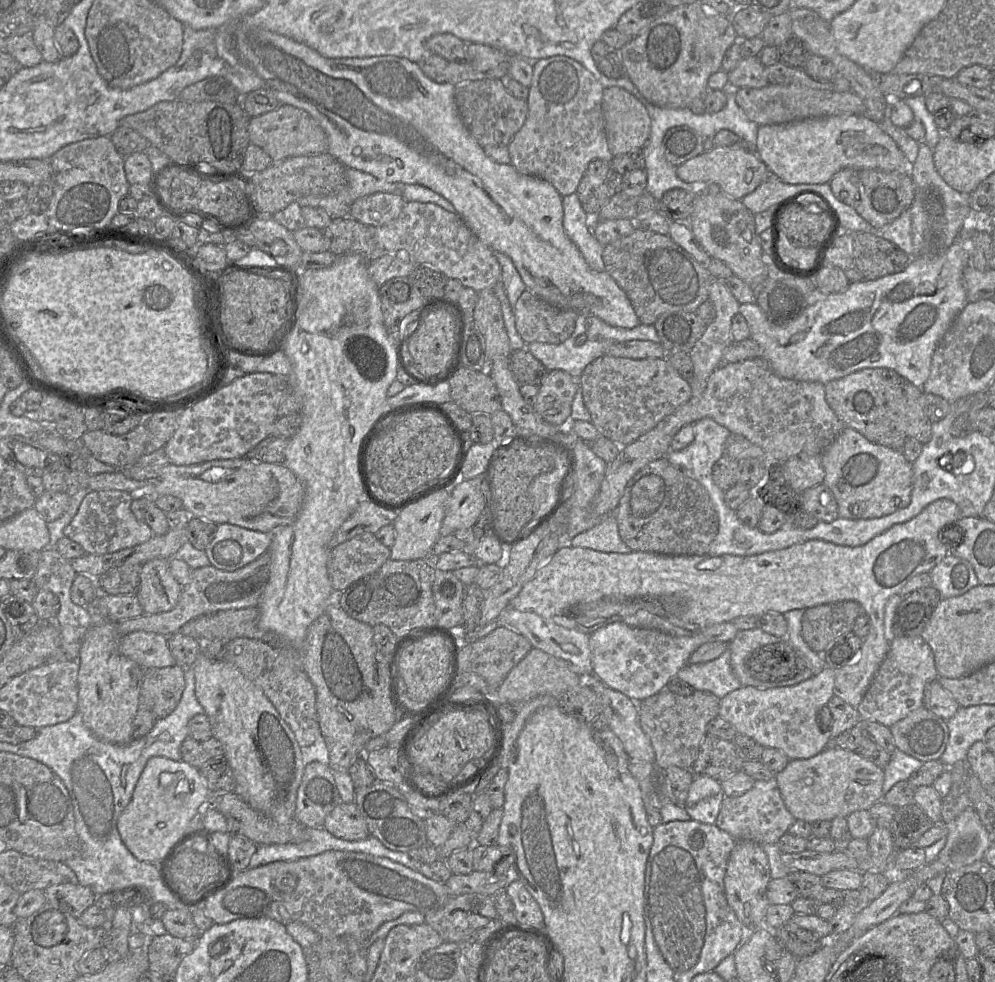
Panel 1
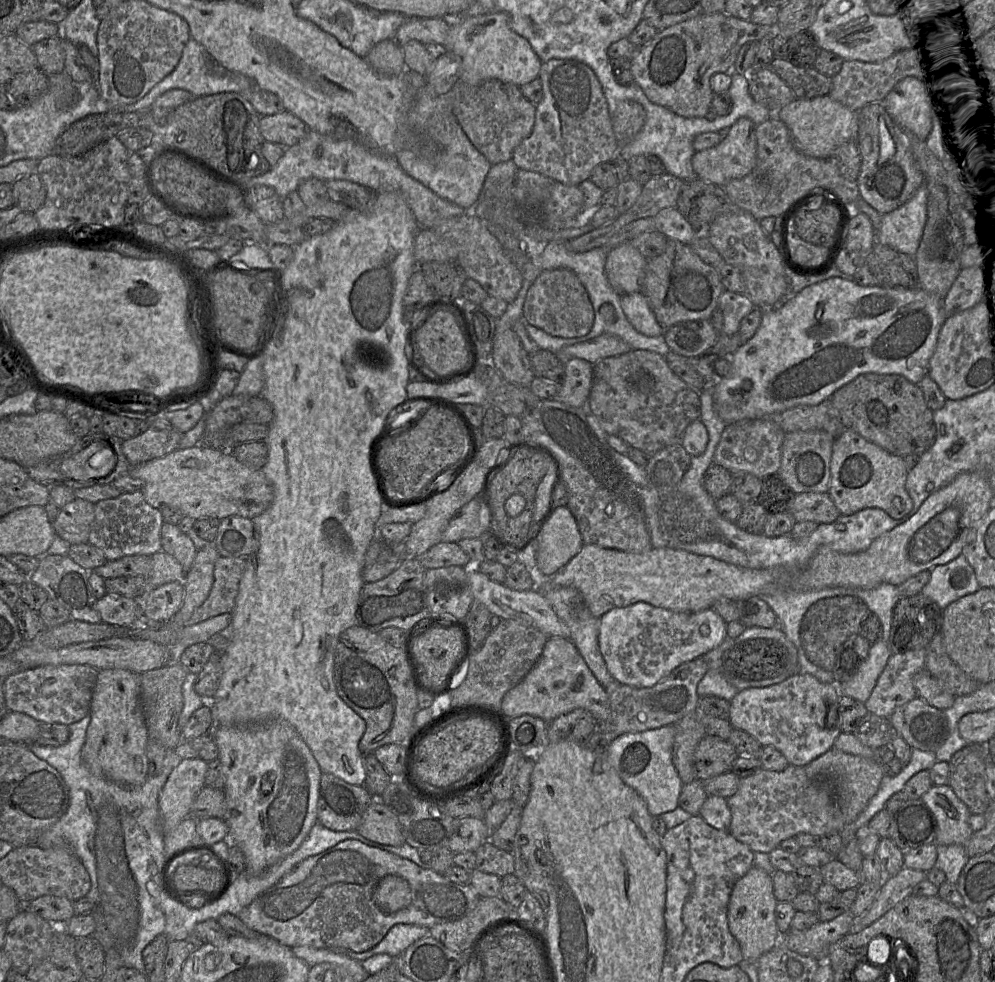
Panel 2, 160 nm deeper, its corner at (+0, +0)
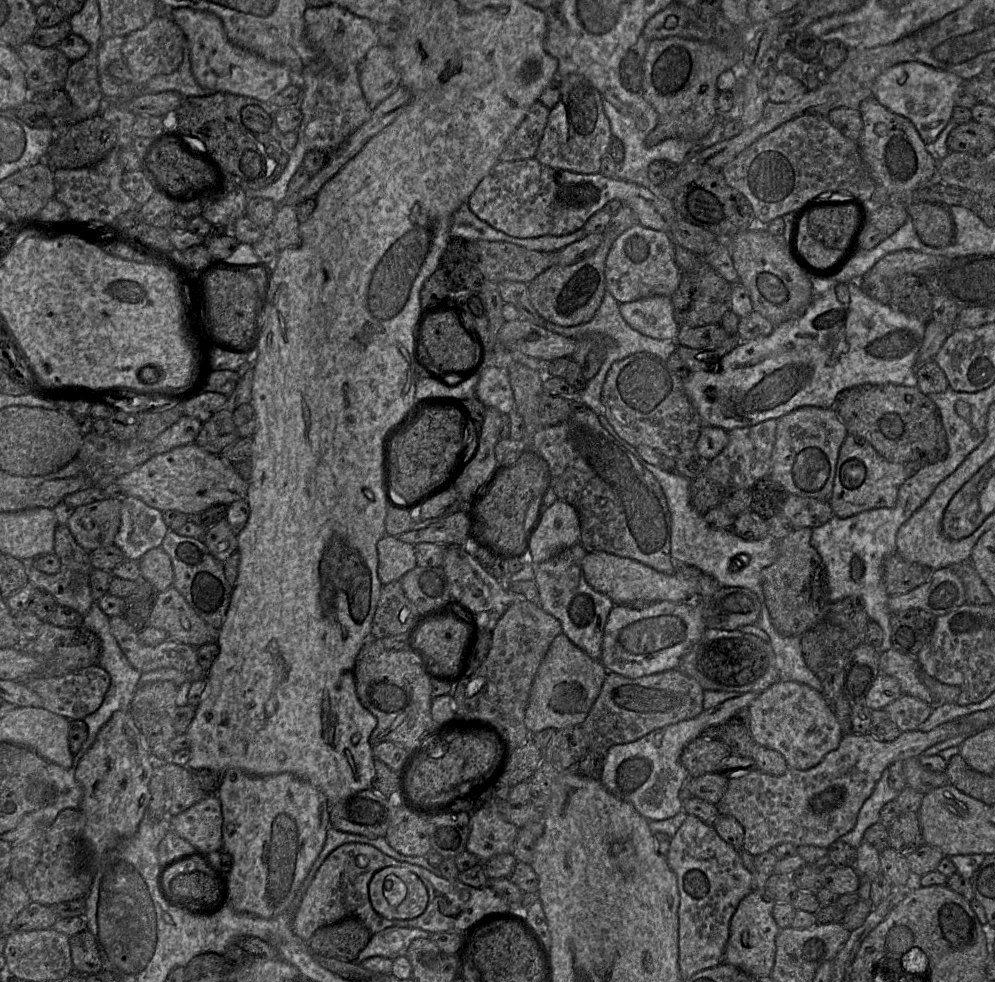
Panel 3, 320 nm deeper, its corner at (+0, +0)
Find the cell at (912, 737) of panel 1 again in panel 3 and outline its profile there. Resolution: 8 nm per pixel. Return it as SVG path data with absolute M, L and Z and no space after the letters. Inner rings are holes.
M903 694L883 708L902 732L915 731L930 716L933 706Z

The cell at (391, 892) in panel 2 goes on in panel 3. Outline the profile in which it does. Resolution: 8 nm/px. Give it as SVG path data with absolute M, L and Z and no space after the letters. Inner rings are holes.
M386 867L370 880L369 899L380 916L410 920L424 913L428 892L416 874L405 868Z

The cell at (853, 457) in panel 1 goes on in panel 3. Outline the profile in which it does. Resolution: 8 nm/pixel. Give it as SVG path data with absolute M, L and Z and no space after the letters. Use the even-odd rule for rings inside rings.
M849 433L841 445L829 504L833 515L849 518L863 511L895 506L900 486L907 479L904 465L882 457L860 436Z

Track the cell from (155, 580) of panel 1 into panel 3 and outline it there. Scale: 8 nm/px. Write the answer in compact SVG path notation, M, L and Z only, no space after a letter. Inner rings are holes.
M174 587L158 593L149 625L166 631L169 640L195 647L218 640L219 630L201 619Z

